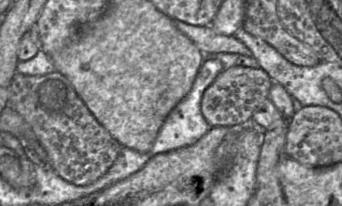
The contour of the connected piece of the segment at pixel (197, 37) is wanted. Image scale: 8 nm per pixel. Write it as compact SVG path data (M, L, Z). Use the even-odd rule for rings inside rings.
M175 21L175 25L204 55L234 53L253 57L252 52L234 36L218 34L210 25L195 26L181 21Z

